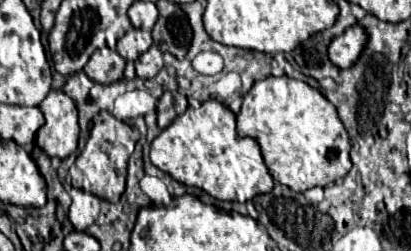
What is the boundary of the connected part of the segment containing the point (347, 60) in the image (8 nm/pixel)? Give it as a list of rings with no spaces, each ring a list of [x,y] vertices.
[[[361,25],[349,27],[343,35],[335,37],[329,45],[329,59],[337,67],[351,67],[367,43],[367,33]]]

